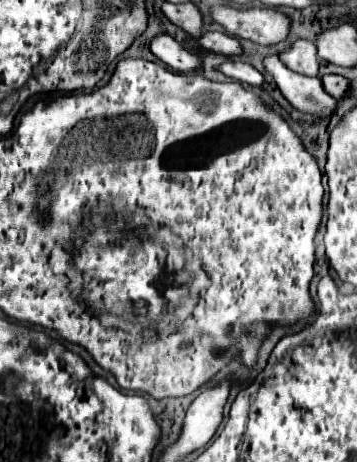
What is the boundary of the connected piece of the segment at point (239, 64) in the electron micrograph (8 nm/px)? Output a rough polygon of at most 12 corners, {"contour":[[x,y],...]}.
{"contour":[[243,61],[219,67],[227,77],[263,87],[265,77]]}

